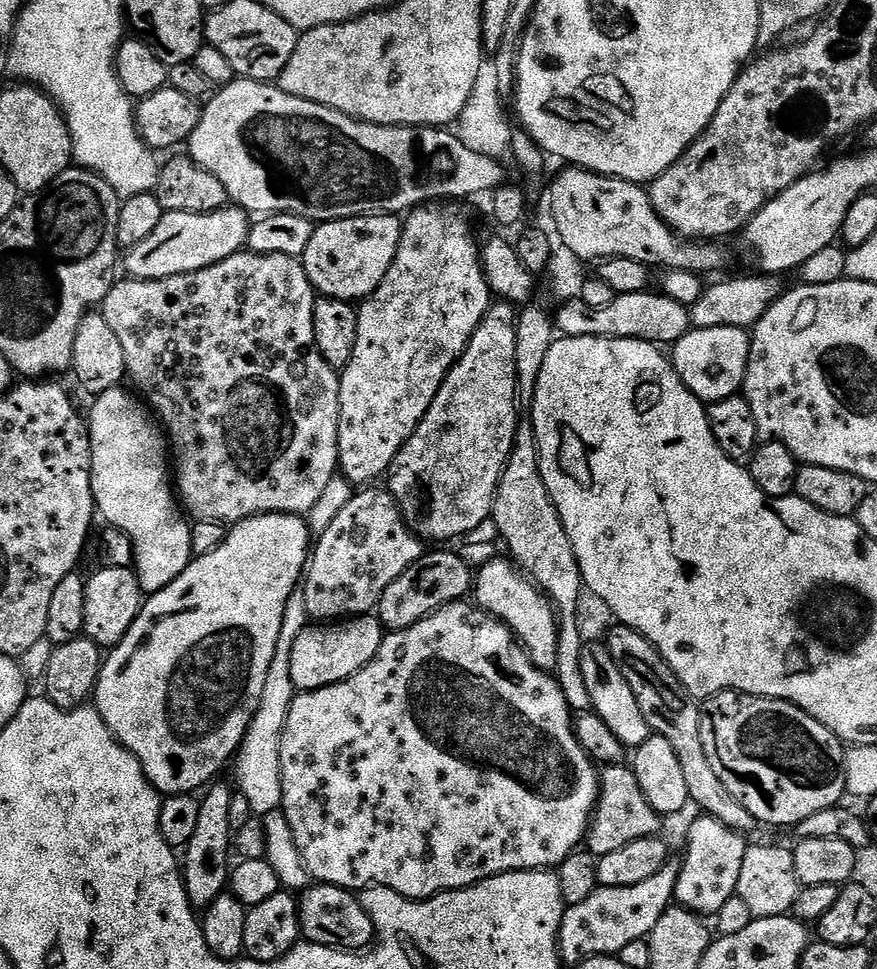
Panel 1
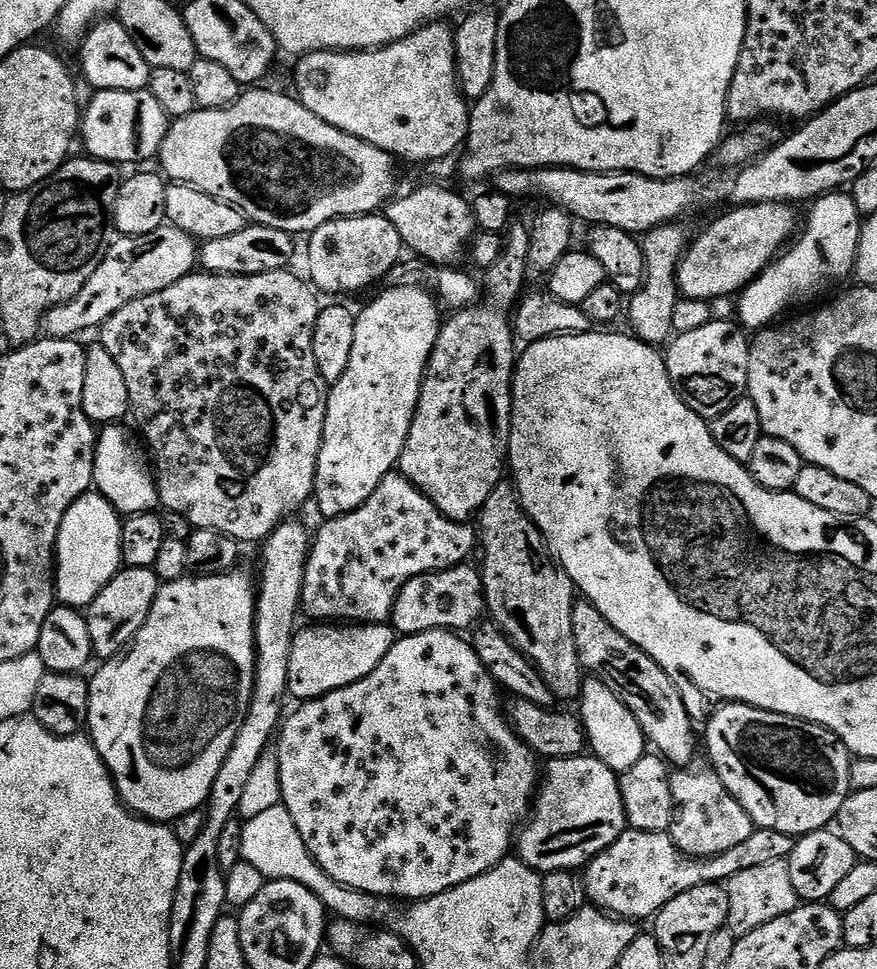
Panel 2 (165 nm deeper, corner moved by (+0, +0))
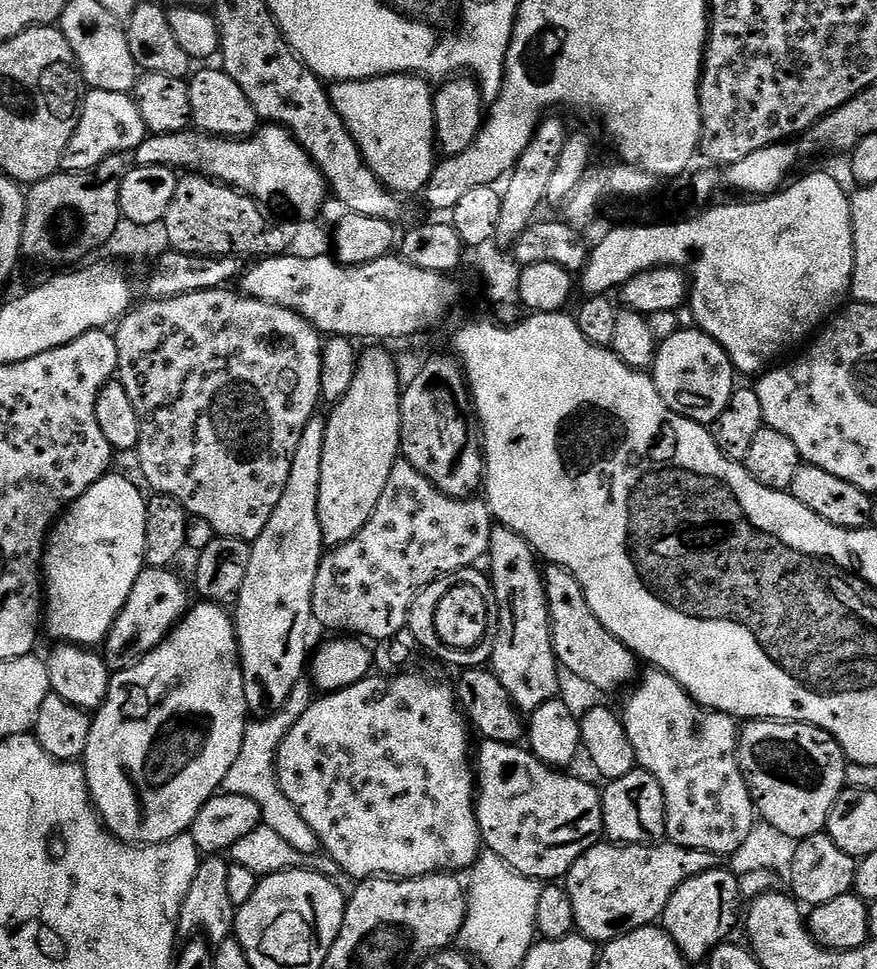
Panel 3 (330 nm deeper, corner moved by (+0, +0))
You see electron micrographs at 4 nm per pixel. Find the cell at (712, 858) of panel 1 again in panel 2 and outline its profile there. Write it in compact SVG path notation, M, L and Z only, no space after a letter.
M676 770L670 776L670 794L674 802L672 813L672 840L685 856L707 858L721 856L730 846L739 846L745 838L750 838L754 827L752 820L742 810L742 806L726 790L726 786L711 770L692 772Z

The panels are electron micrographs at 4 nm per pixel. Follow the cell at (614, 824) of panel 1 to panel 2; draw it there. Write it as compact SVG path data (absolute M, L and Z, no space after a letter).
M591 754L550 760L546 767L530 819L518 832L518 859L541 874L583 869L629 829L620 776Z

